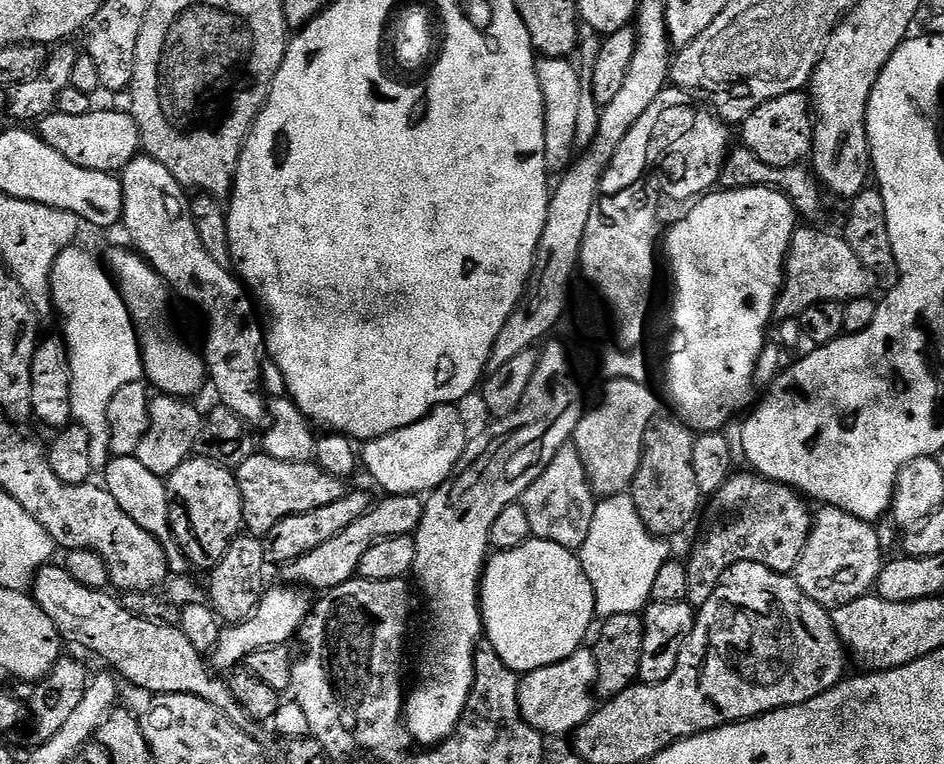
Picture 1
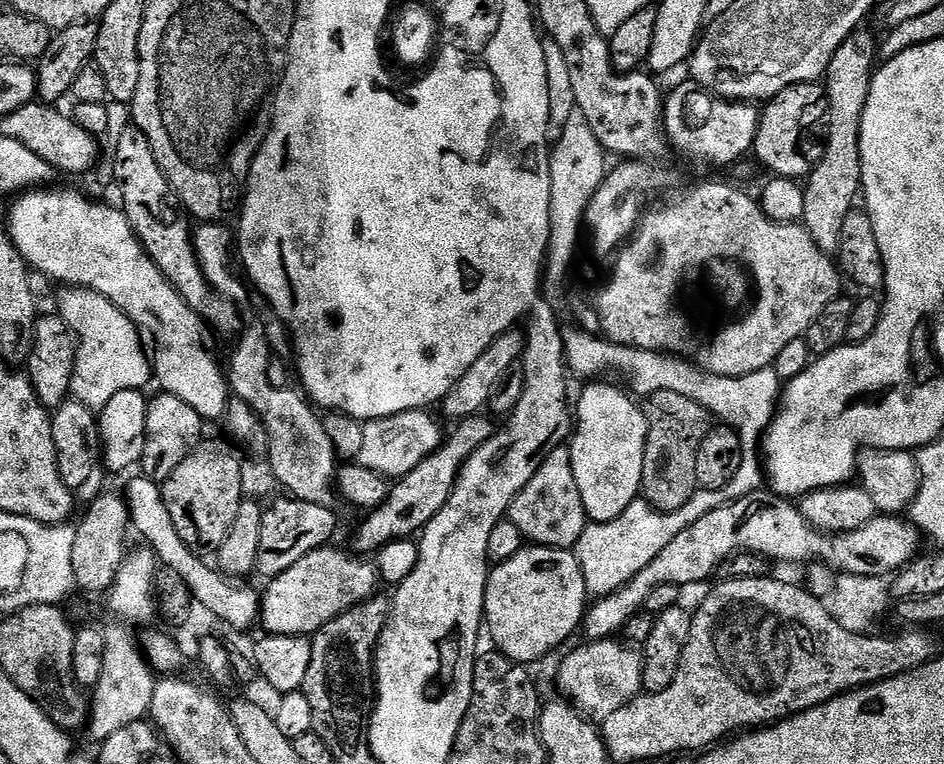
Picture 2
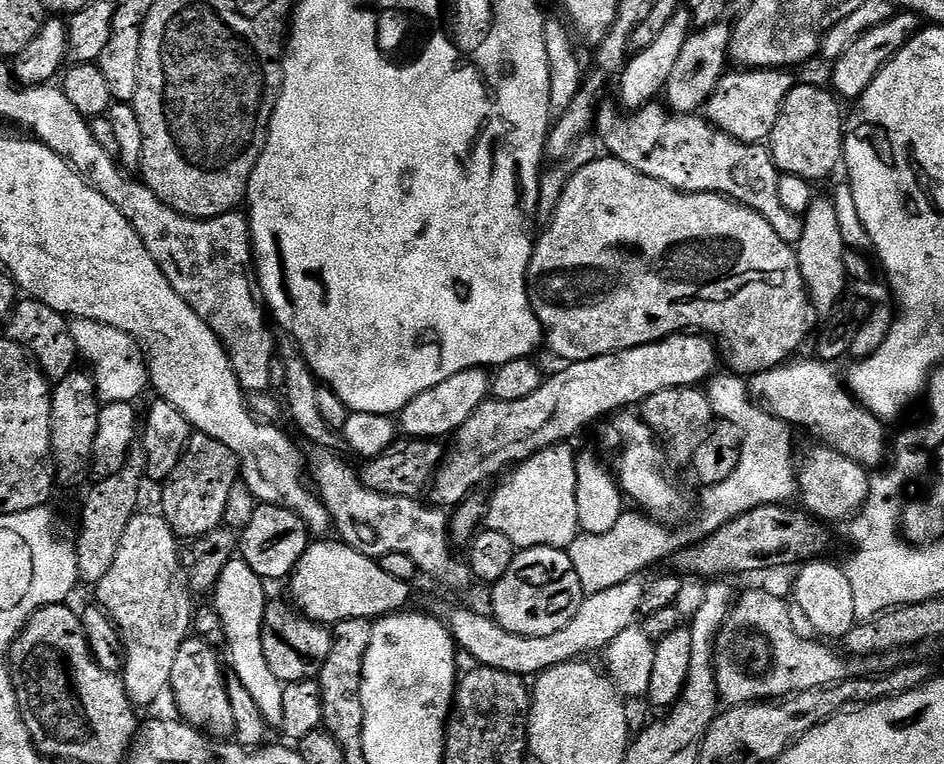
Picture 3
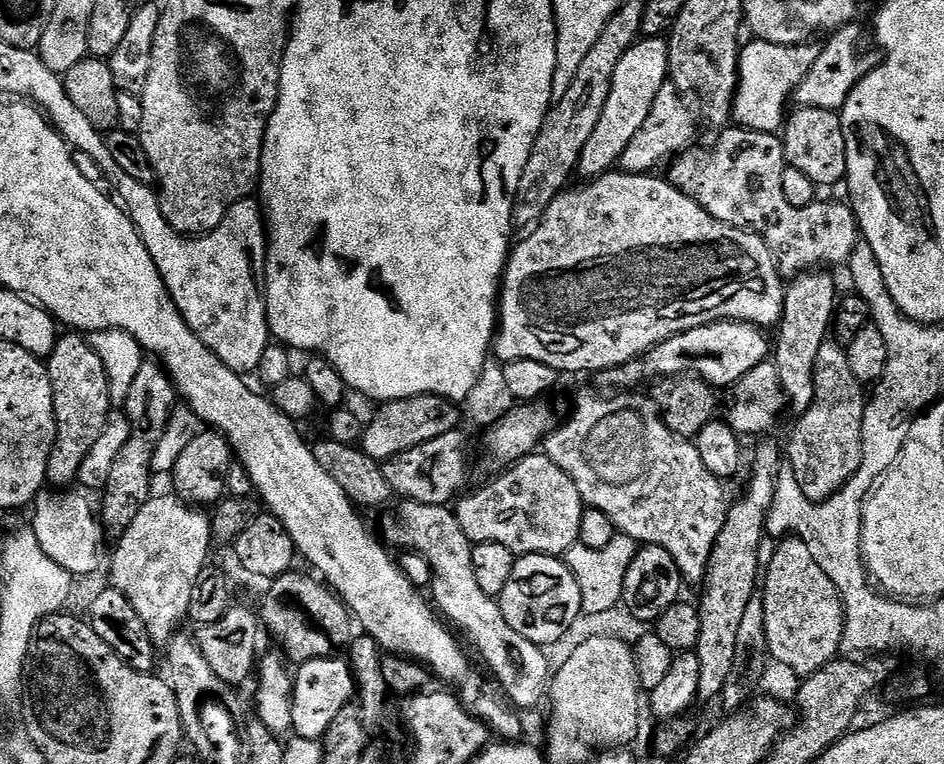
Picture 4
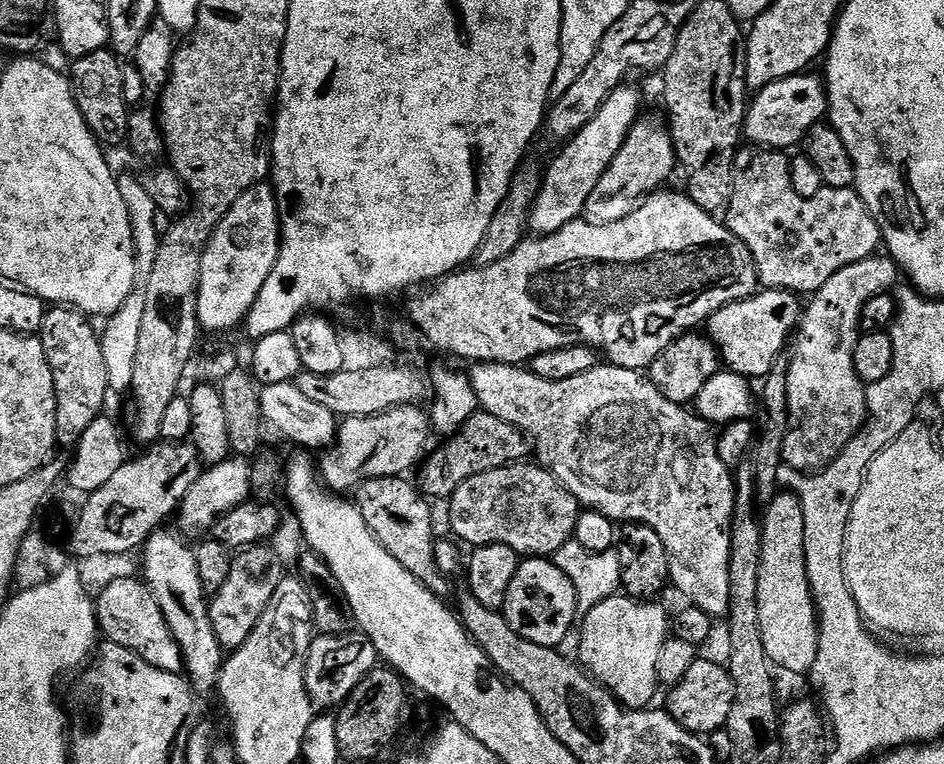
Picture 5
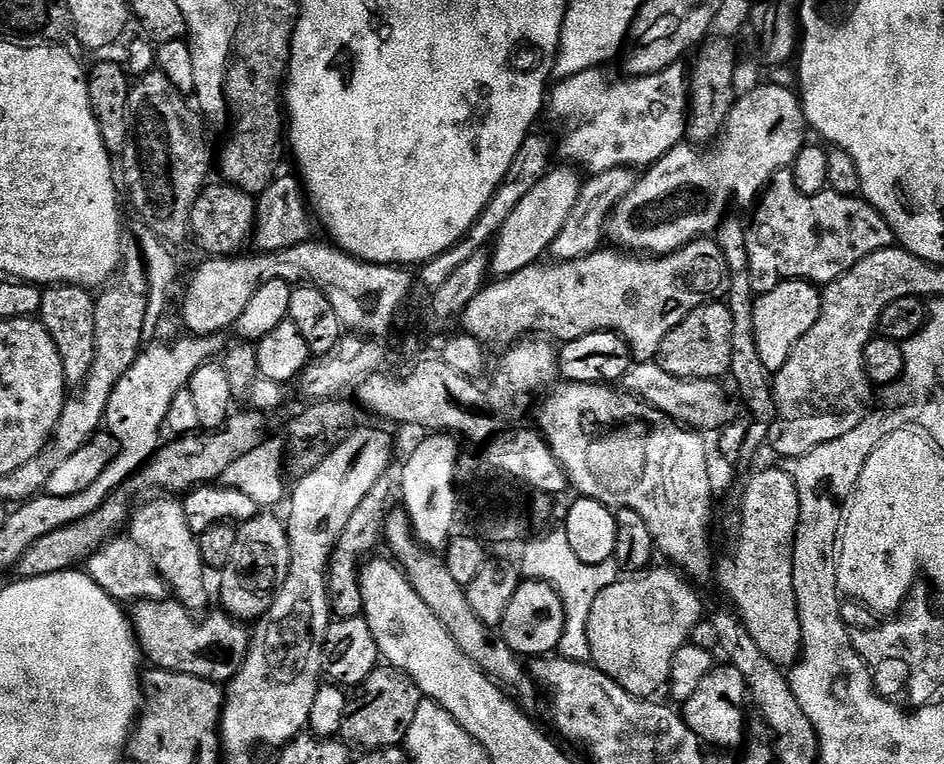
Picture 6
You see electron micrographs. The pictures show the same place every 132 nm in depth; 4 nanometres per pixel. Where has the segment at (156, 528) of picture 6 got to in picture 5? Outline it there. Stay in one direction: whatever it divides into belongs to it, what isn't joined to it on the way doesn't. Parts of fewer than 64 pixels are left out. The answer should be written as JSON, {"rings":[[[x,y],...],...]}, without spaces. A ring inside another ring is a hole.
{"rings":[[[164,531],[153,532],[143,546],[142,576],[166,618],[166,626],[170,626],[170,634],[174,634],[174,642],[178,642],[193,691],[200,698],[210,695],[213,697],[222,670],[224,650],[220,647],[218,634],[214,634],[214,626],[210,622],[210,597],[204,592],[202,580],[198,576],[198,562],[193,545],[175,531]]]}

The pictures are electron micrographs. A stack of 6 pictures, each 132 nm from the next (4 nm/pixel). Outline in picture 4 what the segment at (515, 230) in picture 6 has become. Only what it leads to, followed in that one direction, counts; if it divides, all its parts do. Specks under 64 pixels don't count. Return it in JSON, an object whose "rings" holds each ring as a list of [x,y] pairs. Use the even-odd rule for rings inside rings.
{"rings":[[[641,38],[630,50],[626,50],[626,54],[622,54],[622,62],[618,62],[618,70],[614,70],[606,110],[602,110],[602,118],[598,118],[598,126],[594,126],[594,134],[590,134],[586,150],[582,150],[580,155],[578,172],[584,175],[581,177],[602,176],[619,165],[626,146],[630,146],[642,122],[646,122],[646,114],[650,114],[650,106],[654,106],[654,98],[658,98],[658,90],[662,90],[668,79],[667,39]]]}

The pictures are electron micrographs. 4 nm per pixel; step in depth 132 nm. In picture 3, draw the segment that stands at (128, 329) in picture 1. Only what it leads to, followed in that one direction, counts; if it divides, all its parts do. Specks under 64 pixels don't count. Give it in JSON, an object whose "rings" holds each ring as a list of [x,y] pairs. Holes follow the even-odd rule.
{"rings":[[[73,319],[71,326],[79,359],[89,364],[87,367],[96,382],[97,397],[104,404],[136,402],[144,391],[149,391],[148,364],[144,361],[144,351],[133,336],[97,320]]]}

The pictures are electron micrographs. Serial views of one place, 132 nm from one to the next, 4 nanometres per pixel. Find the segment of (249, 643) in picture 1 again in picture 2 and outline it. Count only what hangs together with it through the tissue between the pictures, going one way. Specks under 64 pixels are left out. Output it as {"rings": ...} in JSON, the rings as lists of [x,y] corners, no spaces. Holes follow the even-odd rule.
{"rings":[[[325,546],[306,554],[302,562],[294,562],[290,570],[267,581],[268,589],[263,589],[258,619],[261,625],[264,623],[265,633],[311,637],[322,626],[326,626],[326,622],[377,595],[375,567],[371,563],[363,564],[359,555],[347,556],[332,547]]]}

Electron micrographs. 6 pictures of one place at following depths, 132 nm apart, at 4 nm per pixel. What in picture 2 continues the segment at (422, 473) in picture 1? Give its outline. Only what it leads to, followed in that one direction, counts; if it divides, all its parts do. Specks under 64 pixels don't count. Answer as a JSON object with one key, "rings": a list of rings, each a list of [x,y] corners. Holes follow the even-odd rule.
{"rings":[[[417,410],[367,421],[362,430],[359,464],[366,466],[366,470],[374,470],[389,478],[408,476],[410,470],[417,468],[427,456],[440,449],[440,424],[430,413],[428,410]]]}

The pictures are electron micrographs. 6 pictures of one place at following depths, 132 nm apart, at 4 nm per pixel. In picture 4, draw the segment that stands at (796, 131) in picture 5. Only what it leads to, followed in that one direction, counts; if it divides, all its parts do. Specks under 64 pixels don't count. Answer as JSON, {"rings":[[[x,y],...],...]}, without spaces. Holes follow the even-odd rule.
{"rings":[[[860,22],[842,26],[825,40],[828,41],[823,41],[818,62],[814,62],[806,78],[802,78],[794,93],[794,100],[802,108],[821,108],[839,113],[846,98],[850,98],[854,86],[858,86],[858,82],[867,72],[879,66],[881,57],[872,52],[864,52],[864,28]]]}

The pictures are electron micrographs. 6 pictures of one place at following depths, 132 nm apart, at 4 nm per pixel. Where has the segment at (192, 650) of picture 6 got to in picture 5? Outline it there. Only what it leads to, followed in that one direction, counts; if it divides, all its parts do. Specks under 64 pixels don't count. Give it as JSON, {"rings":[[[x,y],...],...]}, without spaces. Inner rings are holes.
{"rings":[[[135,575],[118,578],[95,597],[94,607],[96,622],[105,641],[126,646],[126,650],[138,654],[150,662],[150,666],[158,666],[158,670],[178,673],[185,671],[178,642],[174,642],[174,634],[170,634],[170,626],[166,626],[166,618],[143,579]]]}

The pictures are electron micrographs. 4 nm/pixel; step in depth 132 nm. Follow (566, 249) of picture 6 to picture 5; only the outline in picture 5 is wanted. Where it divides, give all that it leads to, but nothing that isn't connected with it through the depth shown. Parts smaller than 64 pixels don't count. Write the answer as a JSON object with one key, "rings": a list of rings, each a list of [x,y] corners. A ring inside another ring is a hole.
{"rings":[[[637,122],[632,127],[626,142],[622,142],[622,150],[618,150],[618,158],[614,158],[606,174],[598,178],[598,186],[594,186],[594,194],[590,194],[584,207],[583,219],[591,224],[609,224],[626,218],[636,209],[639,201],[663,189],[672,171],[677,171],[676,151],[667,127],[644,123]]]}

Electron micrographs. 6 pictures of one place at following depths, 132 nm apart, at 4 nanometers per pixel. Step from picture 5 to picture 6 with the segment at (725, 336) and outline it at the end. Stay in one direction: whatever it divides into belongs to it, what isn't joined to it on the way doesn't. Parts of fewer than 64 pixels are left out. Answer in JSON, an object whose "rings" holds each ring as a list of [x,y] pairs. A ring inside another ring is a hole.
{"rings":[[[783,280],[774,290],[757,295],[754,306],[754,338],[758,342],[758,354],[762,354],[762,366],[770,374],[786,366],[786,358],[794,346],[818,322],[822,292],[810,280]]]}

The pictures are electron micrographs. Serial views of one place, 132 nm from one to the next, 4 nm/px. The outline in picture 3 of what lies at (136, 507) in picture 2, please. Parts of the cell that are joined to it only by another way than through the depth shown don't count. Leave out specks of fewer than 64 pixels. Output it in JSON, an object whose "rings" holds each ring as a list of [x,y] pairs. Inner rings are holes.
{"rings":[[[234,558],[220,575],[212,595],[212,606],[222,620],[233,675],[240,678],[246,690],[253,695],[264,721],[271,729],[276,730],[282,724],[285,685],[271,673],[266,654],[263,653],[261,630],[268,601],[265,588],[267,588],[265,581],[250,569],[242,558]]]}

